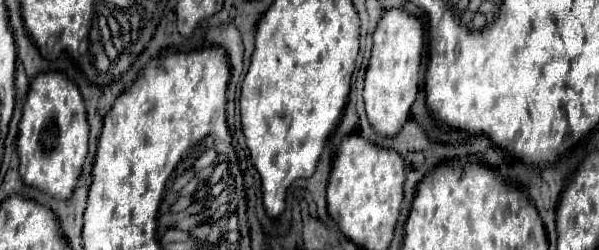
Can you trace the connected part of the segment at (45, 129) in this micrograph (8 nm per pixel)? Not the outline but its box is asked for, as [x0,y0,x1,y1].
[18,72,88,200]

